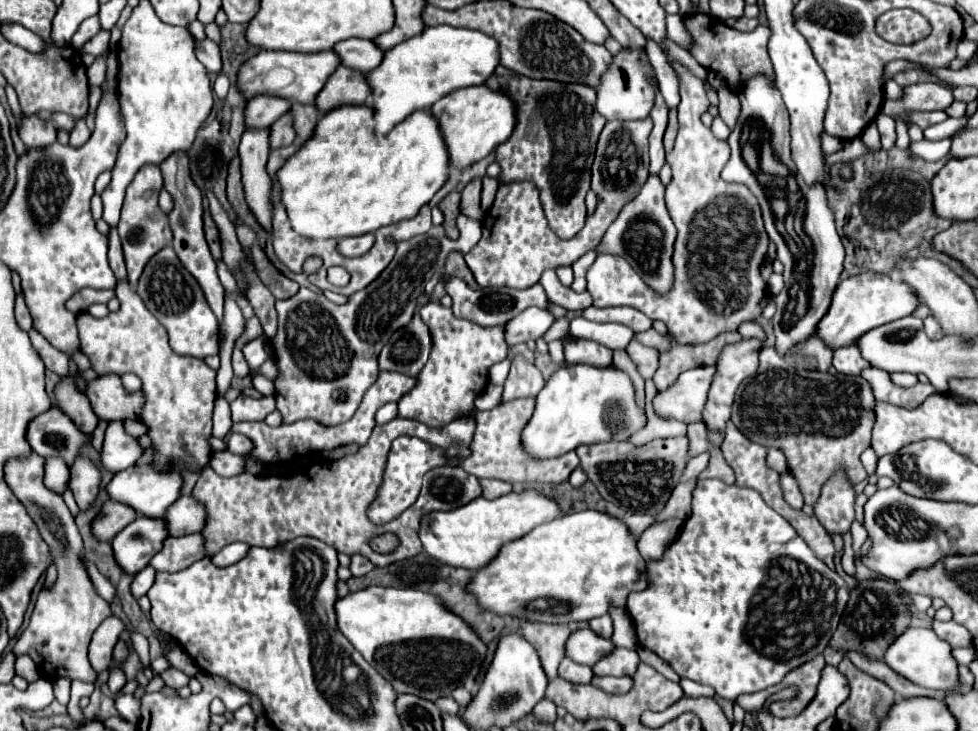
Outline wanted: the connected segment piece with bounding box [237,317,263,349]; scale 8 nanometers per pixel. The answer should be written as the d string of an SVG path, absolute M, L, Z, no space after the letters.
M251 317L251 319L247 319L247 329L245 329L243 337L237 341L237 347L243 349L249 341L253 341L253 339L257 339L257 337L261 337L261 335L263 335L261 323L257 323L257 317Z

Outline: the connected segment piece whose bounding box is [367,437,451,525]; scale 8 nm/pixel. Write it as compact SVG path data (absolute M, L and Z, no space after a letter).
M399 437L395 439L395 443L391 445L387 463L385 463L385 471L383 471L383 481L381 487L377 489L377 495L373 499L373 503L369 505L369 521L375 525L385 525L389 521L393 521L395 517L399 517L407 507L411 507L419 495L421 489L421 477L433 469L433 467L441 467L445 463L449 463L451 459L443 459L443 449L433 447L417 437Z

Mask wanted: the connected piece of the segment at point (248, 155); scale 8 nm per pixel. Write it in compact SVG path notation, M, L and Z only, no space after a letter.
M247 129L241 137L239 159L245 187L245 201L253 211L259 225L271 235L273 227L273 203L271 203L271 177L267 173L269 157L269 129Z

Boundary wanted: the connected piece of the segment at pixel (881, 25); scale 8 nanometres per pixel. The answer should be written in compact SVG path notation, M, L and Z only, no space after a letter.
M893 9L877 19L877 33L891 43L915 43L929 35L929 21L911 9Z

